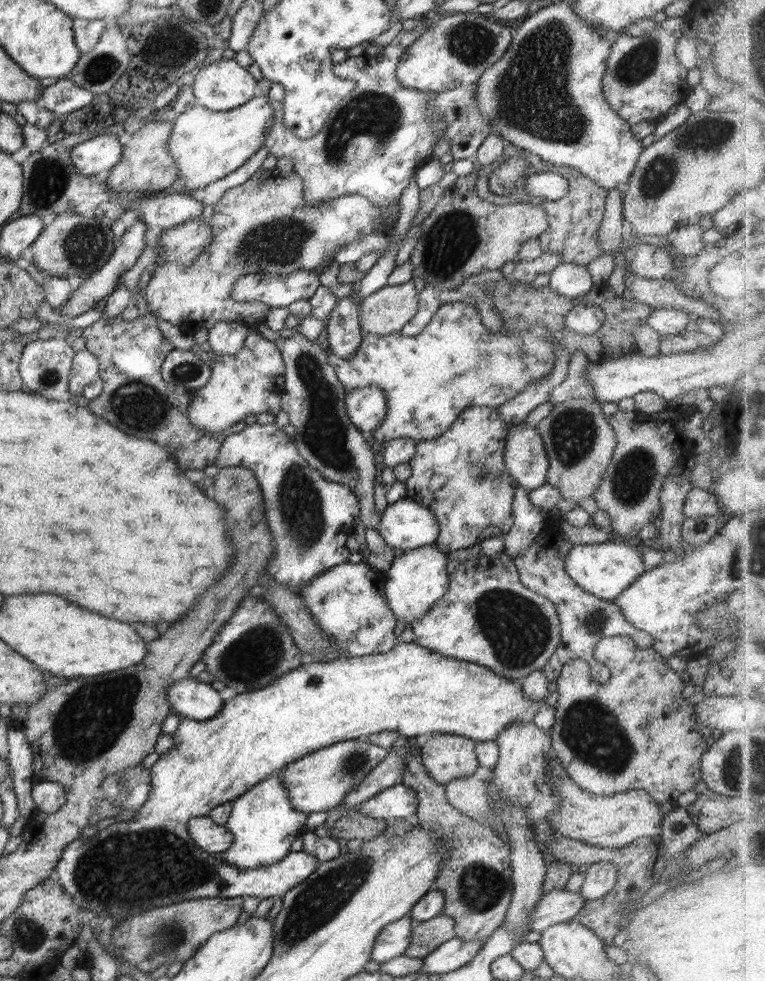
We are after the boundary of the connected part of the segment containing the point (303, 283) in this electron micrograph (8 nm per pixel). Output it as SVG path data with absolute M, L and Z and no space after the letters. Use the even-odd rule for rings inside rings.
M294 271L287 275L252 273L234 283L231 299L236 302L262 302L284 308L297 300L309 300L321 285L319 272Z

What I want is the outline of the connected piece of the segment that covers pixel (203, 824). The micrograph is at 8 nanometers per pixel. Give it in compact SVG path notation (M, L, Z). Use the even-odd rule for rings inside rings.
M209 816L187 822L187 832L198 848L210 855L222 855L234 842L233 834L225 825L216 824Z

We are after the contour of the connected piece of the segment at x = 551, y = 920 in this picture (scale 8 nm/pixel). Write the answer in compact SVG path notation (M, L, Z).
M551 890L542 895L534 907L529 928L541 933L553 924L568 922L575 918L586 903L587 900L578 891Z

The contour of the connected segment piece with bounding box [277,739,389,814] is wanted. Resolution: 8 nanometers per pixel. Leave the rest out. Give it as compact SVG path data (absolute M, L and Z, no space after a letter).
M366 739L345 740L303 756L277 772L288 793L290 804L300 812L325 812L340 806L345 795L352 792L363 776L386 758L389 749Z

